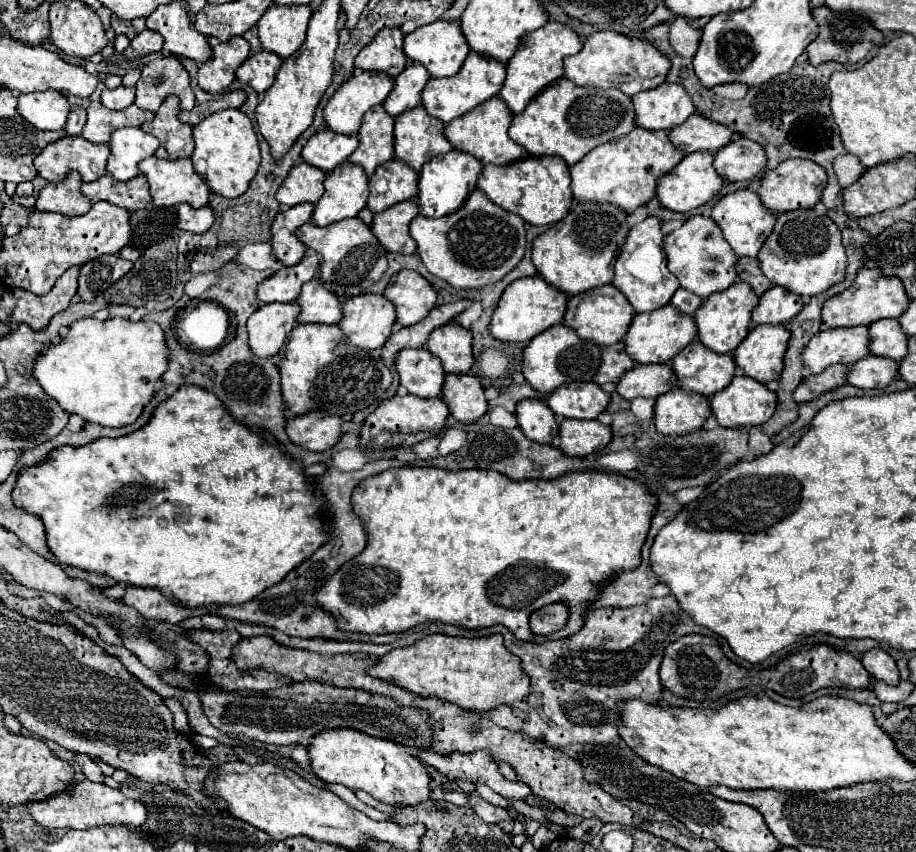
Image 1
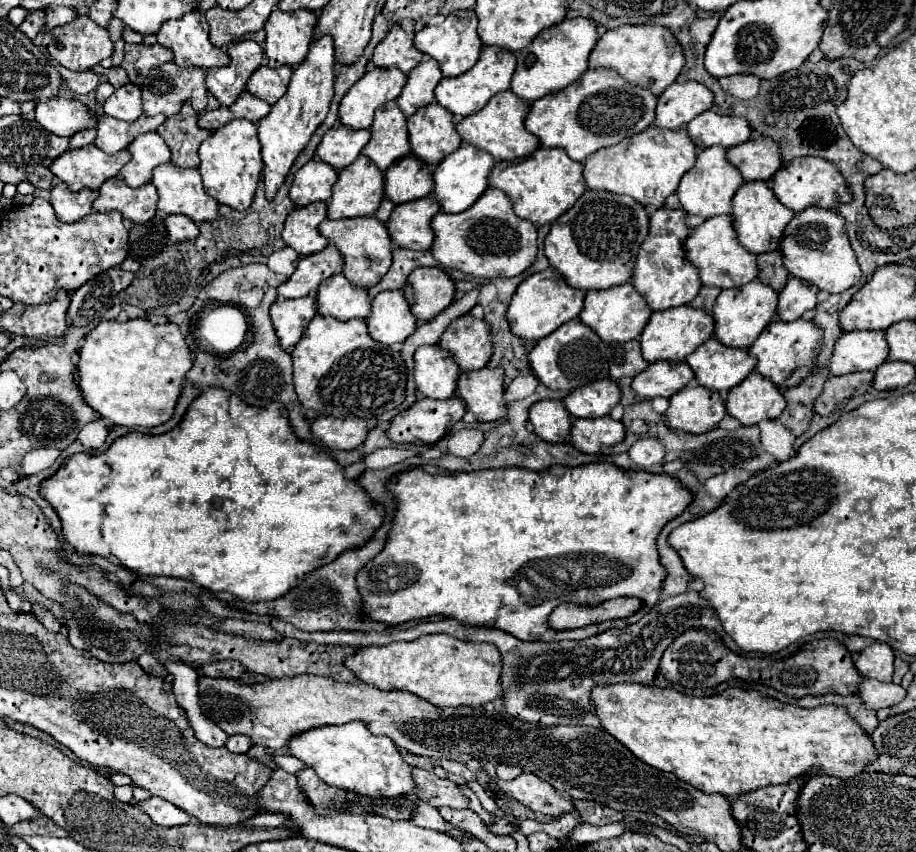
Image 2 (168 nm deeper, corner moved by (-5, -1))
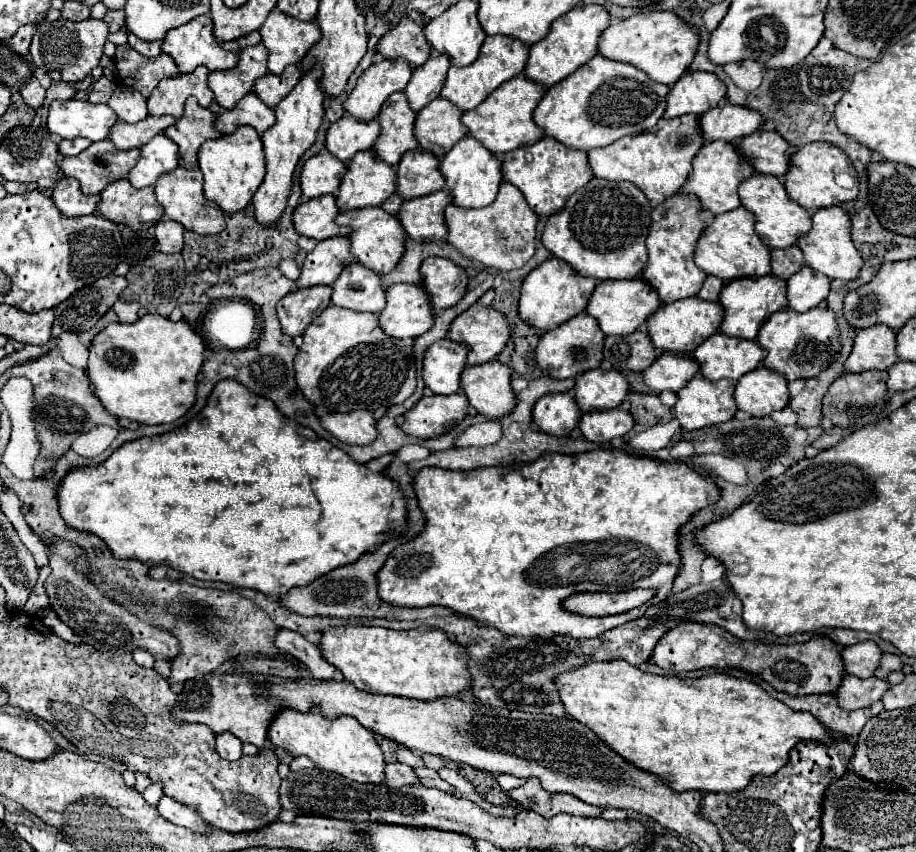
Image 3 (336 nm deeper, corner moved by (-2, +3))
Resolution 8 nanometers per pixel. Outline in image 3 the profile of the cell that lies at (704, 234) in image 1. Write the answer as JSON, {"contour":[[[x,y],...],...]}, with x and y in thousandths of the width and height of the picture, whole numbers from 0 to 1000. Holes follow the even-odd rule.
{"contour":[[[811,242],[796,246],[791,251],[781,254],[781,258],[767,270],[757,305],[759,310],[776,324],[787,326],[789,331],[805,326],[824,326],[840,322],[840,291],[833,289],[829,277],[822,270],[822,251],[818,251]]]}

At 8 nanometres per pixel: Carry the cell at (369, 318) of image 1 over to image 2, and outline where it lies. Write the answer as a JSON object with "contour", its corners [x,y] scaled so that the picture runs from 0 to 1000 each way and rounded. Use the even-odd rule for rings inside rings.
{"contour":[[[439,340],[415,343],[406,352],[406,369],[400,380],[406,397],[424,406],[439,404],[454,387],[454,373]]]}

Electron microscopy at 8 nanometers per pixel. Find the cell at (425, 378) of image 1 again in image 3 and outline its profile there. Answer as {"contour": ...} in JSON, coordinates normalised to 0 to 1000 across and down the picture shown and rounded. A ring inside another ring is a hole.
{"contour":[[[484,397],[471,404],[462,423],[462,446],[473,462],[497,462],[501,458],[501,441],[508,432],[510,408]]]}

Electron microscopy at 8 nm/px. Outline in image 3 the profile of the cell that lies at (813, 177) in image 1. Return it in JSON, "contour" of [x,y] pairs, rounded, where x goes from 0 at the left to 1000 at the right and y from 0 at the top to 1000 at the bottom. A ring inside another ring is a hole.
{"contour":[[[885,167],[864,181],[864,195],[857,204],[857,223],[864,235],[888,251],[888,246],[933,235],[938,225],[938,211],[933,197],[927,192],[925,181],[901,167]]]}

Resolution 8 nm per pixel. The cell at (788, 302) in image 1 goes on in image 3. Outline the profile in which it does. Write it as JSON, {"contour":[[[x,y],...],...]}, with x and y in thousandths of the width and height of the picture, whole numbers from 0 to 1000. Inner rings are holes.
{"contour":[[[874,315],[859,329],[859,362],[881,366],[892,362],[905,345],[907,329],[883,315]]]}

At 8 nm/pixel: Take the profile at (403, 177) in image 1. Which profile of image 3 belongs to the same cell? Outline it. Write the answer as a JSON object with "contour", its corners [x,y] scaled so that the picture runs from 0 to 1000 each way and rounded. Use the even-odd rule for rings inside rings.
{"contour":[[[466,176],[444,178],[433,195],[433,228],[440,235],[457,232],[484,223],[486,214],[479,202],[479,188]]]}

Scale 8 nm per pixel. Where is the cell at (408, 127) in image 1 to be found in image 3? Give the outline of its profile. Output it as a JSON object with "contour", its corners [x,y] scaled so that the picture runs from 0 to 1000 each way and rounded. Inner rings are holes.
{"contour":[[[486,115],[471,117],[453,138],[453,162],[457,171],[484,185],[497,167],[510,160],[510,150],[501,141],[503,134],[505,131]]]}

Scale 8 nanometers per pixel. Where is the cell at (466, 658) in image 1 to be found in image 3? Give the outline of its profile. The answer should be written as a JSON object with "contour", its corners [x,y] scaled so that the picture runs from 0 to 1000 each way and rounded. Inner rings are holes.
{"contour":[[[379,735],[379,737],[357,737],[353,739],[350,744],[350,763],[353,763],[353,770],[355,775],[359,775],[368,786],[372,786],[374,796],[385,800],[388,808],[394,808],[398,812],[407,812],[407,815],[429,815],[429,817],[444,817],[444,819],[455,819],[455,822],[477,822],[481,817],[499,817],[503,815],[505,810],[512,808],[512,784],[508,782],[508,777],[512,777],[512,768],[508,768],[508,761],[505,758],[499,758],[499,754],[490,751],[488,744],[479,737],[473,737],[473,735],[460,735],[460,737],[453,737],[453,739],[444,739],[444,742],[429,742],[429,739],[422,739],[422,737],[405,737],[405,735]]]}

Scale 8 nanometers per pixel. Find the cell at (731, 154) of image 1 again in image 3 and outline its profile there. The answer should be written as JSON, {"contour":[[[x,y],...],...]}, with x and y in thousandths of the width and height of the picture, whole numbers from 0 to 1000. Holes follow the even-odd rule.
{"contour":[[[826,153],[811,160],[805,164],[805,174],[829,204],[853,209],[861,200],[861,169],[846,153]]]}

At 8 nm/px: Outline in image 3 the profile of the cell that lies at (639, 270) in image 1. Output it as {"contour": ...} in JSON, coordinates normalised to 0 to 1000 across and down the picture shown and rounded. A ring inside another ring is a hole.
{"contour":[[[735,228],[724,239],[715,242],[711,249],[711,270],[706,277],[709,305],[702,315],[702,326],[717,340],[724,354],[739,354],[752,347],[761,347],[772,322],[759,312],[757,291],[770,270],[770,261],[763,258],[763,237],[761,232],[750,232],[746,228]]]}

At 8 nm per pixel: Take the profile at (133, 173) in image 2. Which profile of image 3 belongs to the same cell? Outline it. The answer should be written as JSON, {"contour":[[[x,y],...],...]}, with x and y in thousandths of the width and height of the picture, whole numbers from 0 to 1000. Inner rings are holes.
{"contour":[[[178,157],[165,162],[156,174],[150,192],[141,200],[141,214],[145,221],[167,218],[178,202],[193,197],[193,171]]]}

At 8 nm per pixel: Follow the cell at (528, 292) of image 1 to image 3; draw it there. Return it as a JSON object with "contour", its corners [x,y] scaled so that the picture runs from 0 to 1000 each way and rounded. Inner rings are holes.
{"contour":[[[599,303],[593,310],[588,310],[569,336],[569,350],[567,350],[567,373],[575,378],[582,385],[588,387],[604,387],[606,383],[615,380],[617,376],[639,366],[643,347],[647,338],[652,336],[652,329],[639,326],[632,319],[628,319],[619,308],[610,303]]]}

